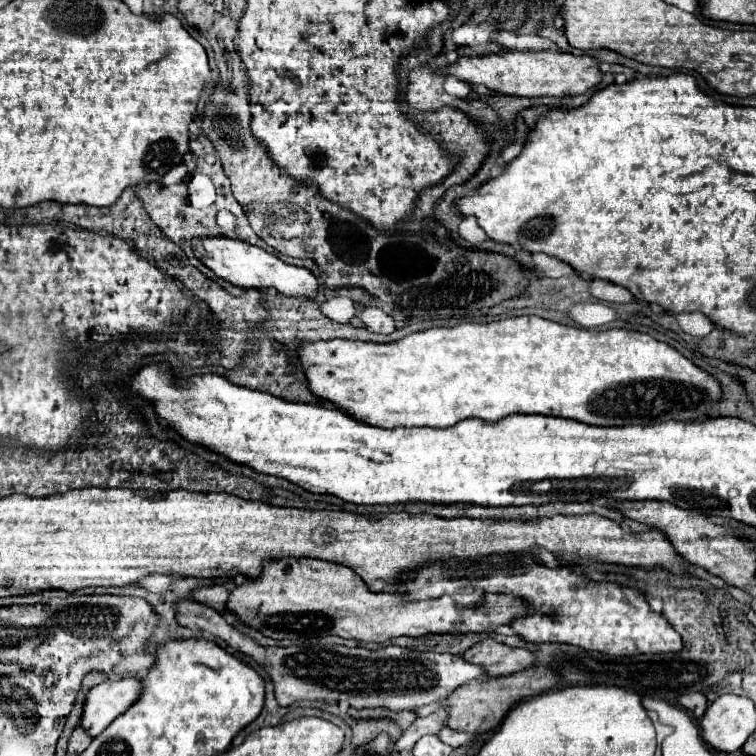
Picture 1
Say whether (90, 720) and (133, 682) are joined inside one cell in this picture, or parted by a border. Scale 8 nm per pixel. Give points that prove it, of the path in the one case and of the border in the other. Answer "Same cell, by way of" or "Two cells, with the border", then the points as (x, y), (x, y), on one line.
Same cell, by way of (90, 711)

